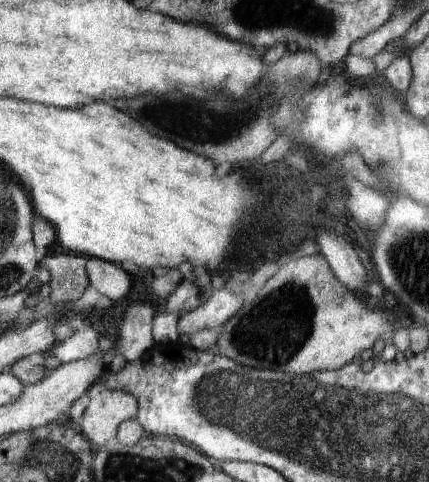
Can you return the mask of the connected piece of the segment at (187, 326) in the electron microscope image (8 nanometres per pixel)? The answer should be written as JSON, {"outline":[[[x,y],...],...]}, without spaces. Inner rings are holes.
{"outline":[[[213,290],[210,299],[194,311],[180,318],[178,332],[188,336],[197,331],[222,327],[236,310],[240,310],[244,298],[230,290]]]}

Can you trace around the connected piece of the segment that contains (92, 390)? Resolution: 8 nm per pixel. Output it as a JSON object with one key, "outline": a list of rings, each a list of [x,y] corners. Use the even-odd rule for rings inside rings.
{"outline":[[[92,384],[87,390],[90,404],[84,410],[82,434],[94,446],[102,446],[108,440],[117,438],[119,425],[135,418],[136,400],[111,384]]]}

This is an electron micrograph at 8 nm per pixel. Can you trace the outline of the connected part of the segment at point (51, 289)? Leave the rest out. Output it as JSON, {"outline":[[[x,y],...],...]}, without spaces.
{"outline":[[[48,254],[42,264],[52,275],[51,282],[44,289],[46,302],[68,302],[73,304],[82,297],[90,285],[87,263],[90,257],[74,254]]]}

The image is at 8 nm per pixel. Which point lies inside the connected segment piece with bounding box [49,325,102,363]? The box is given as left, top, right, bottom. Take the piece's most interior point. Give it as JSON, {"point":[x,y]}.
{"point":[83,343]}

